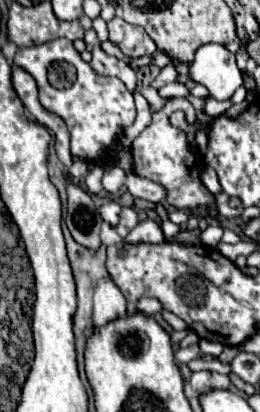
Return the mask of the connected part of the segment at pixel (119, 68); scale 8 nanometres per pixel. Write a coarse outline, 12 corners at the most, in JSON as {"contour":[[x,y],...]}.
{"contour":[[94,29],[85,32],[92,43],[92,69],[104,77],[118,77],[134,94],[136,73],[128,63],[106,55]]}

